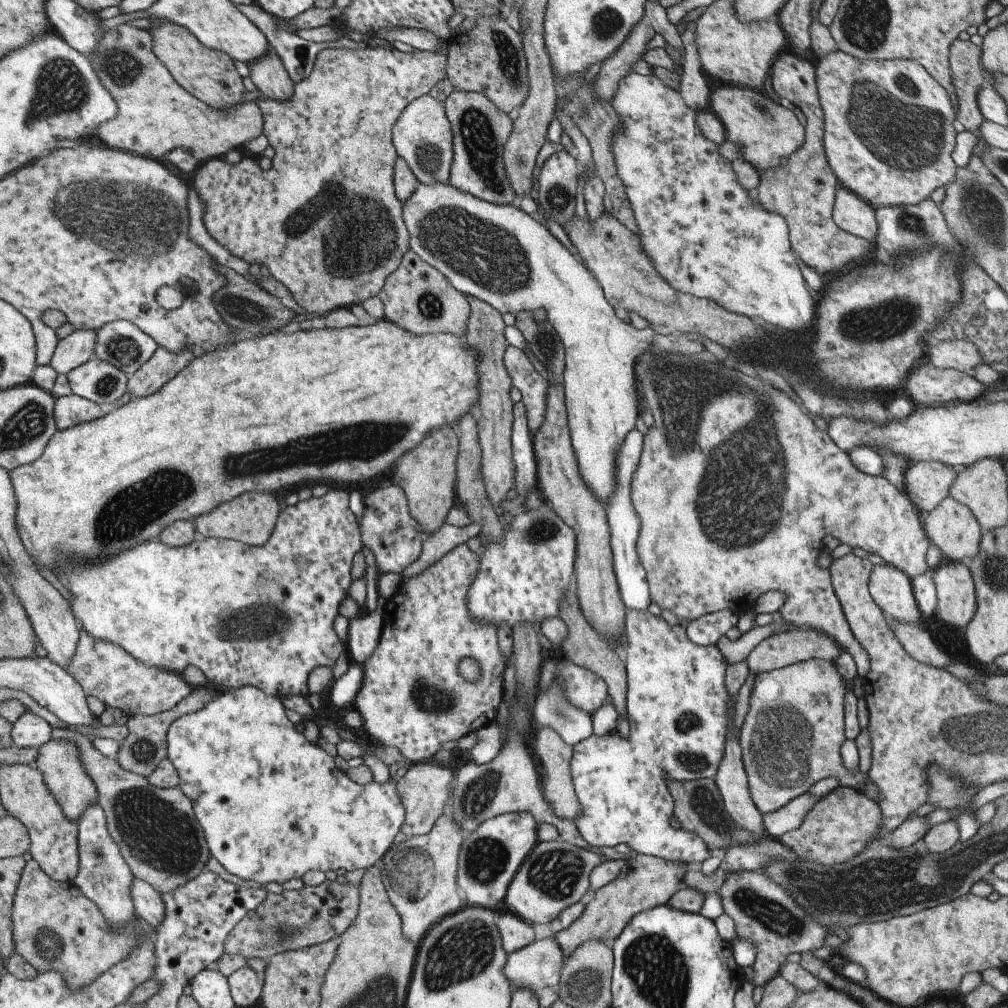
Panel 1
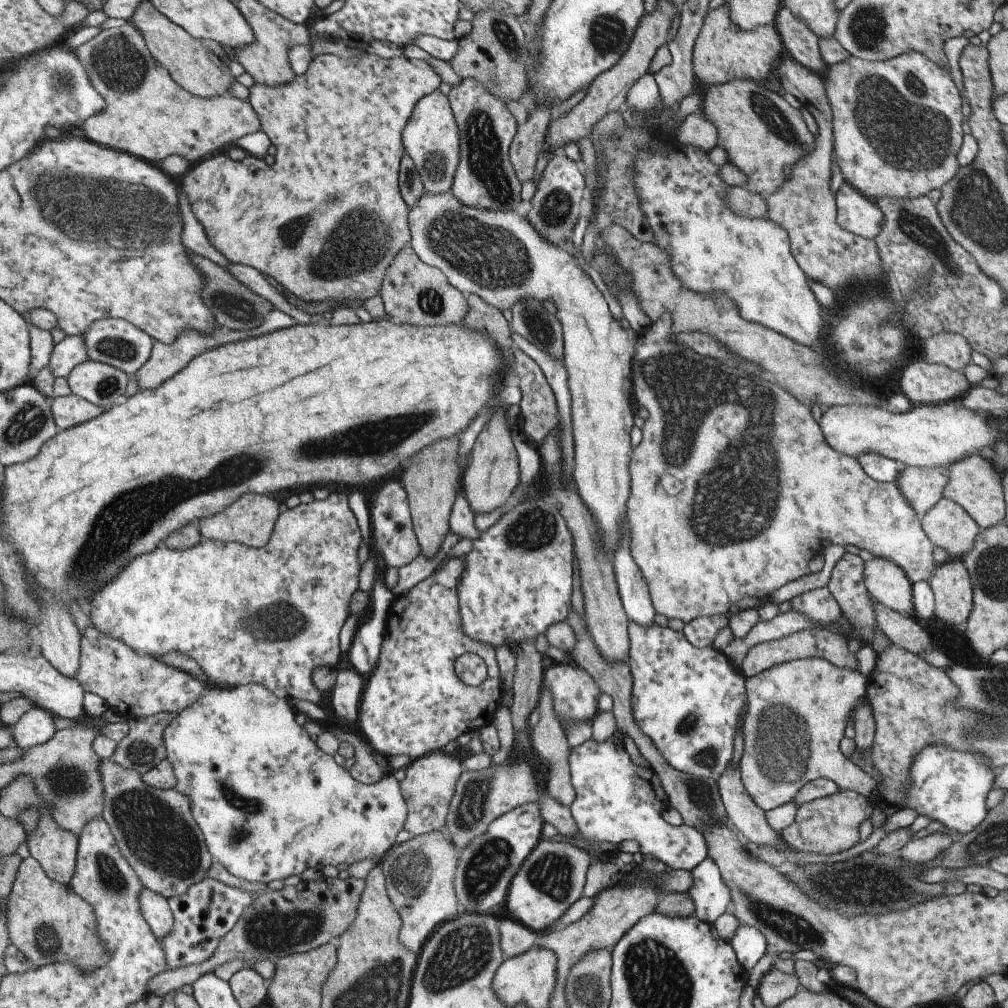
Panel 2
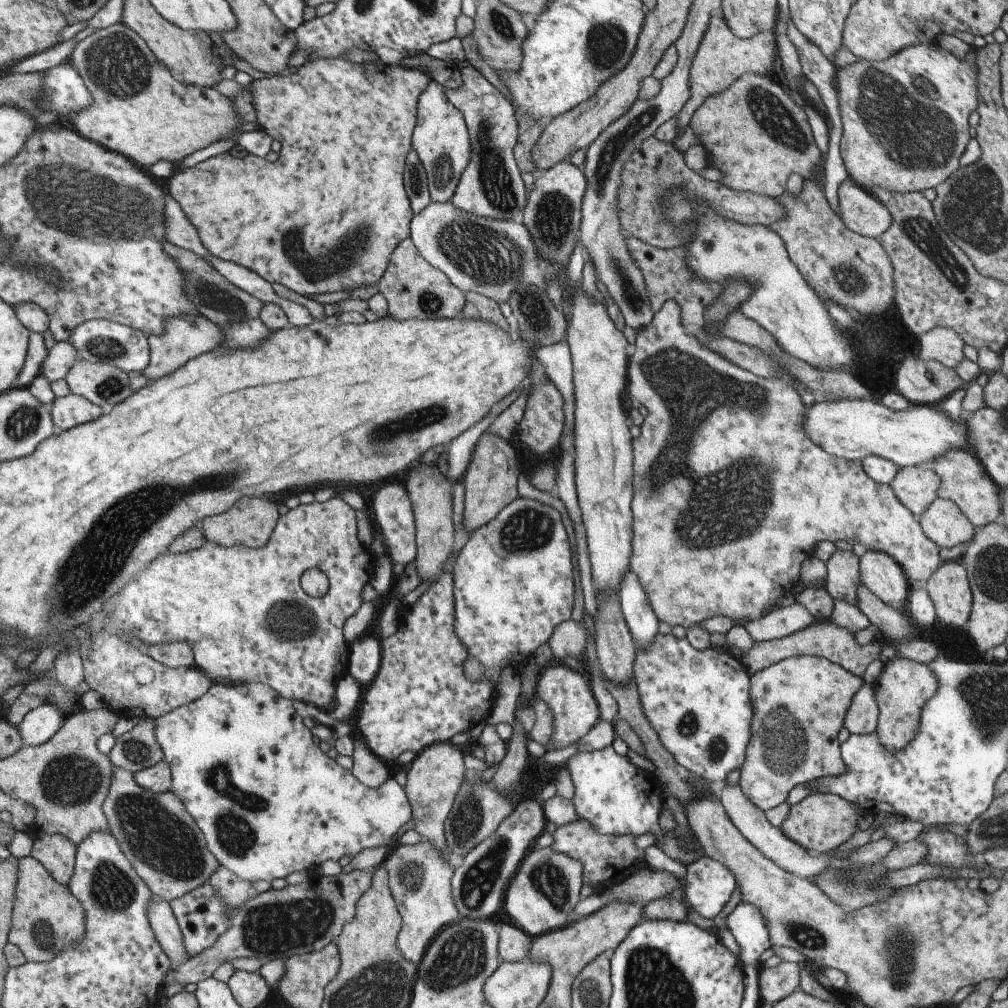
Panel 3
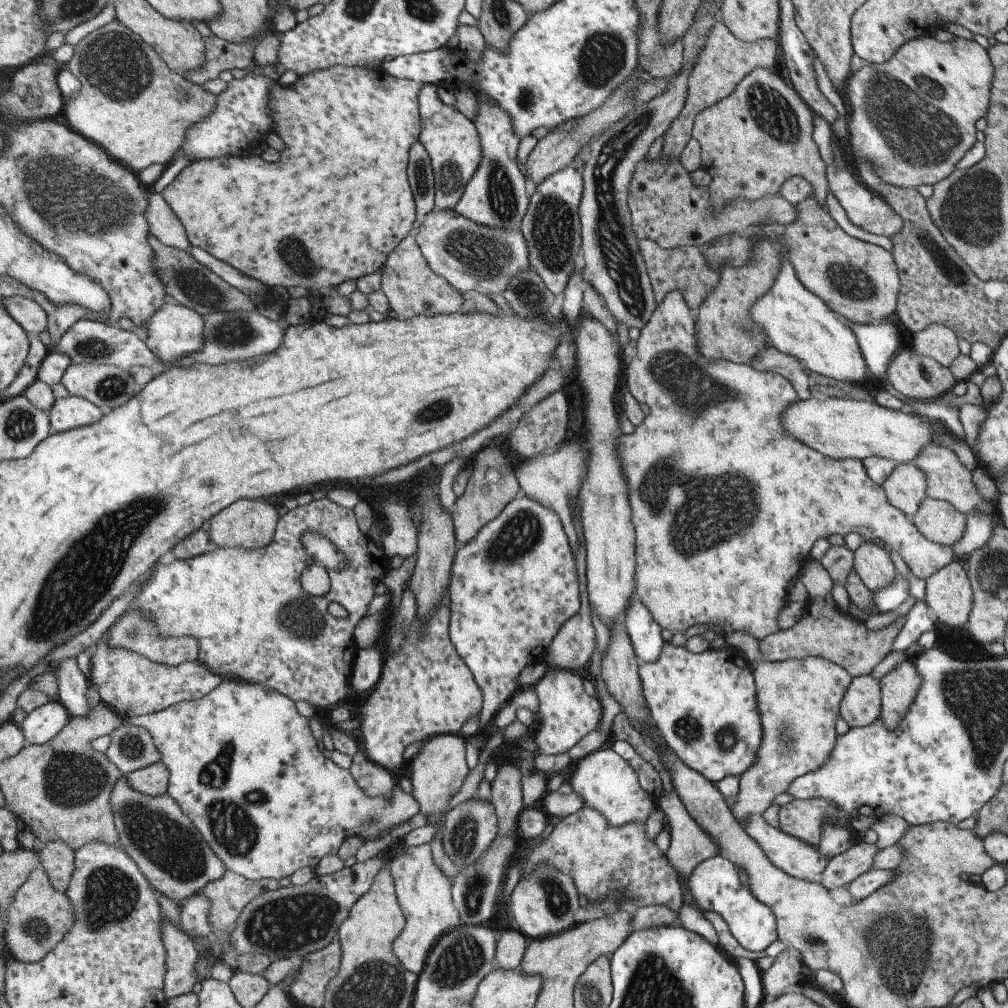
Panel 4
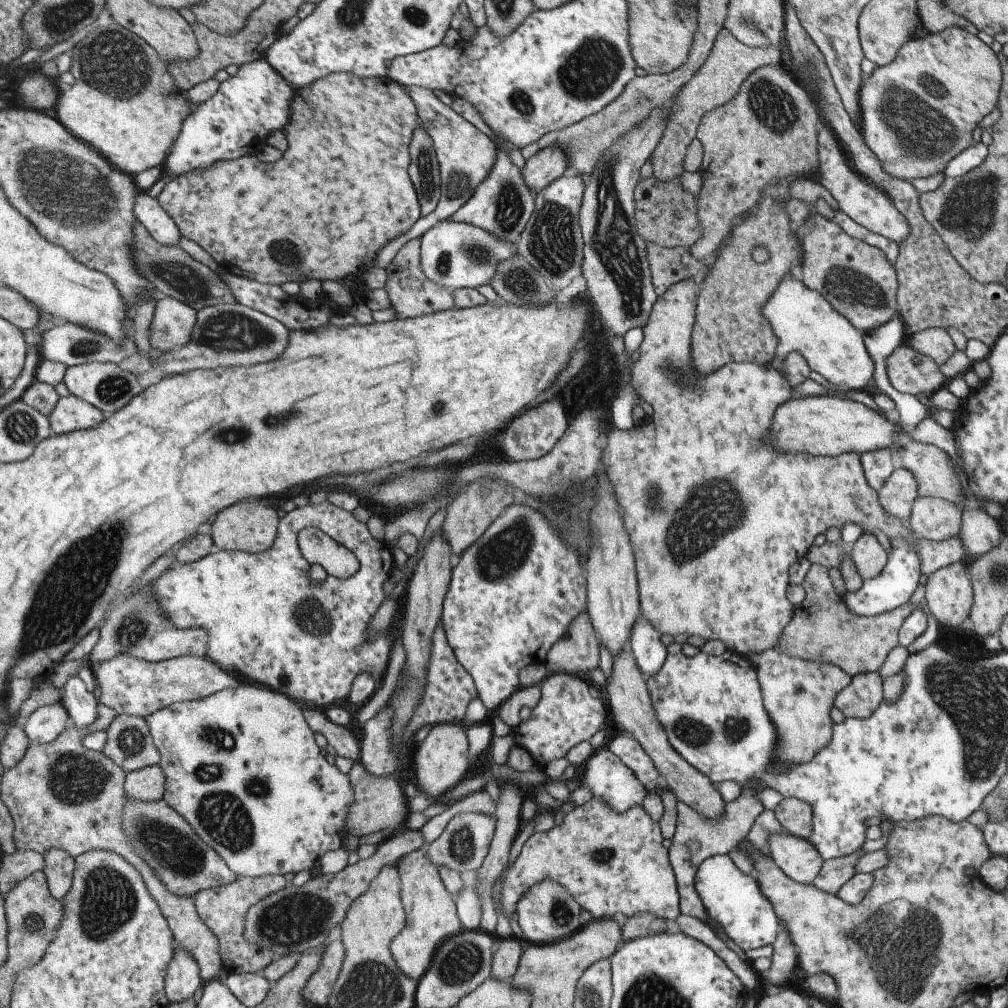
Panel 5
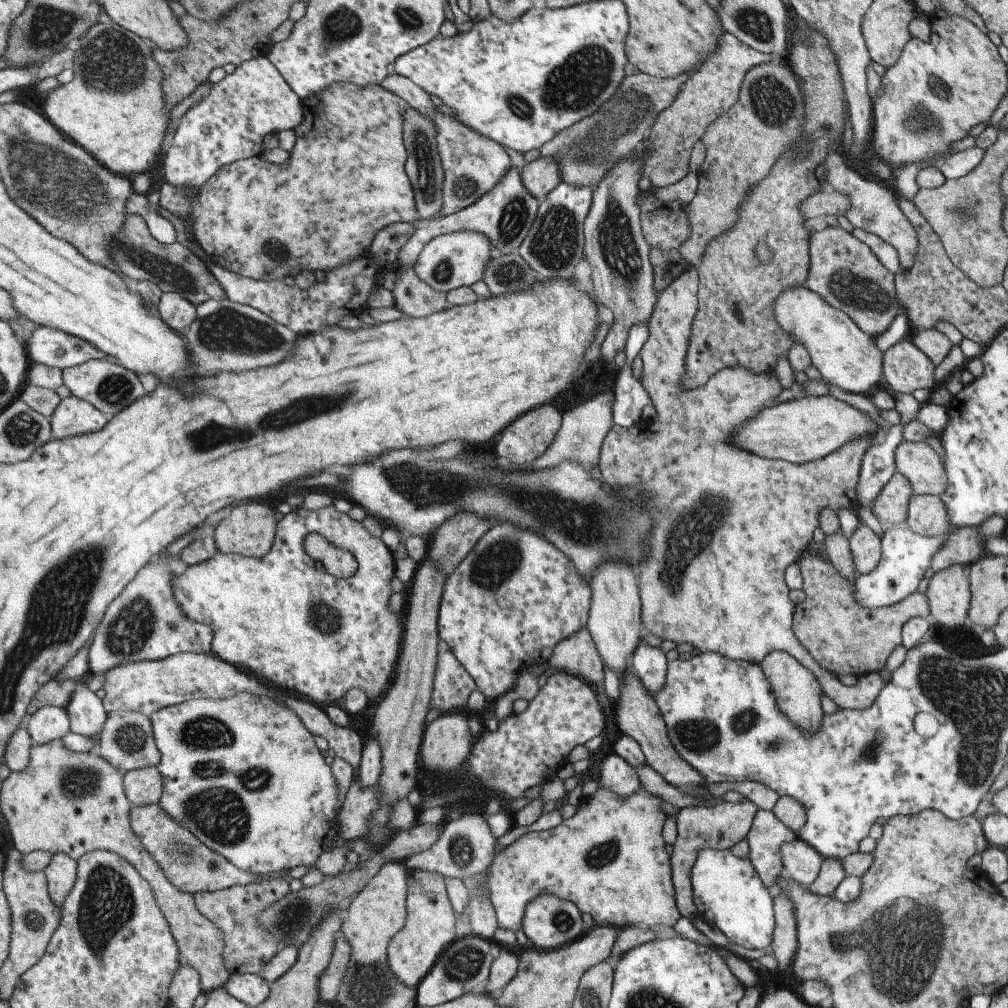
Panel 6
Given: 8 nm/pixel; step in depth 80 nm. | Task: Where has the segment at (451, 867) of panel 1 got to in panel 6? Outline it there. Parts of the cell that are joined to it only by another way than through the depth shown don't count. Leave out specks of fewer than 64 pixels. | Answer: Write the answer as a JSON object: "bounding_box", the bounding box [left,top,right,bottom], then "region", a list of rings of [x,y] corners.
{"bounding_box":[386,869,457,988],"region":[[[406,869],[406,917],[404,925],[389,940],[386,948],[386,959],[396,980],[406,987],[415,988],[417,983],[431,970],[437,956],[451,942],[457,939],[455,935],[456,914],[452,909],[446,893],[444,878],[439,873],[420,871],[419,869]]]}

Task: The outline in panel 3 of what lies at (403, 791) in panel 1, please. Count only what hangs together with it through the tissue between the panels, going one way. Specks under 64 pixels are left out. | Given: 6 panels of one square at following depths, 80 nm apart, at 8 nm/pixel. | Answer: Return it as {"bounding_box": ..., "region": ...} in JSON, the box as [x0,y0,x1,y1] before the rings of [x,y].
{"bounding_box":[402,742,466,861],"region":[[[449,742],[435,743],[416,754],[406,771],[406,782],[402,786],[411,809],[412,829],[421,835],[423,840],[429,841],[446,861],[450,852],[444,839],[444,822],[466,769],[464,757],[457,747],[451,746]]]}

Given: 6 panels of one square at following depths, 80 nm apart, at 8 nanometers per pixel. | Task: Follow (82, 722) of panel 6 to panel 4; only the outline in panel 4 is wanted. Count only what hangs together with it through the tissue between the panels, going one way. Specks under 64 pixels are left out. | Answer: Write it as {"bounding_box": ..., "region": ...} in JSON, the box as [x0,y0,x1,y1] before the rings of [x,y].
{"bounding_box":[52,658,91,718],"region":[[[65,658],[61,660],[52,679],[57,684],[57,693],[54,697],[60,703],[71,718],[81,718],[91,712],[91,706],[87,704],[87,688],[89,683],[77,667],[76,660]]]}

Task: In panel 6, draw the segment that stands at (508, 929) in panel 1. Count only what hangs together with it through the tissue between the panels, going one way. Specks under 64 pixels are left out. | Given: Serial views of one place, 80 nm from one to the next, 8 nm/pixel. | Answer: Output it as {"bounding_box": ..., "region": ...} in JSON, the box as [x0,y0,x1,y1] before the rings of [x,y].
{"bounding_box":[483,947,518,995],"region":[[[496,947],[488,980],[483,988],[484,993],[498,995],[502,988],[511,980],[518,970],[518,950],[508,947]]]}

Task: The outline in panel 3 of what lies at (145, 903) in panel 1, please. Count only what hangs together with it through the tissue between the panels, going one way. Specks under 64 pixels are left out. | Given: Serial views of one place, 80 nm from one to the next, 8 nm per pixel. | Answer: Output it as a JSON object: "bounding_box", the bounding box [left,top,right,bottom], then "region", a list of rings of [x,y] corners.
{"bounding_box":[146,895,187,967],"region":[[[155,895],[151,896],[146,908],[146,917],[159,946],[170,960],[171,967],[187,960],[184,954],[181,933],[170,904]]]}

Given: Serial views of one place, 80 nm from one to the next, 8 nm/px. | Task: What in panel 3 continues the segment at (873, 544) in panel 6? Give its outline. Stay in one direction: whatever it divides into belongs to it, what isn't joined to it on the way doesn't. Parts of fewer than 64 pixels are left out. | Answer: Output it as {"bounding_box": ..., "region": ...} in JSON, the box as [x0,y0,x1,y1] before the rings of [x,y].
{"bounding_box":[858,551,910,607],"region":[[[867,551],[858,558],[860,584],[881,602],[904,607],[910,591],[900,566],[885,553]]]}

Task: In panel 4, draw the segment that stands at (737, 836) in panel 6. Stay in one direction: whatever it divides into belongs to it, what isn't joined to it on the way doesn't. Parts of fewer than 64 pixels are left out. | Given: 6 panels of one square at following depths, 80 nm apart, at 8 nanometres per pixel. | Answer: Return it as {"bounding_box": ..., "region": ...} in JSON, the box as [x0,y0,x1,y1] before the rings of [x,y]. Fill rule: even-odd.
{"bounding_box":[657,632,851,912],"region":[[[731,632],[722,636],[725,646],[743,657],[752,670],[755,700],[763,726],[763,740],[757,750],[755,764],[738,778],[735,804],[729,807],[731,816],[740,827],[751,816],[762,815],[771,802],[785,793],[795,780],[831,755],[835,743],[834,730],[839,702],[851,677],[843,668],[820,657],[788,659],[778,662],[765,660],[759,652],[758,640],[749,634]],[[673,792],[661,793],[657,799],[658,806],[663,811],[664,819],[669,827],[669,834],[671,836],[671,843],[669,848],[664,852],[664,857],[669,862],[669,865],[675,870],[676,874],[681,874],[681,878],[685,880],[685,892],[680,892],[682,902],[691,904],[697,912],[702,912],[697,908],[697,904],[693,902],[693,896],[689,892],[689,886],[687,886],[687,879],[691,876],[694,868],[697,868],[703,860],[712,858],[717,855],[717,844],[705,834],[705,830],[701,830],[701,826],[697,826],[697,822],[693,822],[693,818],[687,814],[687,810],[683,807],[681,800],[677,798],[677,794]]]}

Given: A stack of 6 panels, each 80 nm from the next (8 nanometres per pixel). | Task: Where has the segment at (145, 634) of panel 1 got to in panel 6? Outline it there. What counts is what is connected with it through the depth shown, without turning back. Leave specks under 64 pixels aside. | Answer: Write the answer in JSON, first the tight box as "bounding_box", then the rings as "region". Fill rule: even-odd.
{"bounding_box":[170,504,403,708],"region":[[[332,504],[327,505],[317,510],[304,509],[303,507],[291,509],[287,514],[283,515],[281,520],[276,522],[276,529],[274,532],[274,539],[267,554],[259,558],[253,558],[243,555],[236,555],[233,553],[222,553],[215,551],[215,554],[210,559],[203,562],[187,565],[184,572],[179,575],[173,575],[170,578],[172,585],[170,586],[173,600],[175,604],[182,611],[182,616],[188,621],[195,621],[196,623],[203,623],[211,627],[213,638],[210,642],[210,654],[224,663],[229,662],[231,666],[239,668],[240,671],[248,672],[263,678],[267,682],[271,682],[275,690],[287,694],[287,692],[295,692],[297,698],[303,698],[320,708],[325,708],[327,705],[335,705],[341,702],[343,695],[350,689],[359,687],[362,688],[368,696],[367,705],[374,705],[383,696],[384,692],[389,687],[393,680],[394,666],[398,659],[400,651],[400,638],[402,635],[403,617],[395,616],[387,610],[387,599],[393,593],[391,591],[391,578],[394,577],[393,571],[394,558],[392,553],[385,547],[380,538],[369,535],[369,532],[361,525],[360,522],[352,520],[347,513],[339,512]],[[310,532],[316,532],[326,538],[331,544],[343,548],[351,553],[355,559],[357,570],[350,576],[342,579],[331,576],[325,569],[320,571],[316,568],[314,560],[311,560],[302,547],[303,537]]]}

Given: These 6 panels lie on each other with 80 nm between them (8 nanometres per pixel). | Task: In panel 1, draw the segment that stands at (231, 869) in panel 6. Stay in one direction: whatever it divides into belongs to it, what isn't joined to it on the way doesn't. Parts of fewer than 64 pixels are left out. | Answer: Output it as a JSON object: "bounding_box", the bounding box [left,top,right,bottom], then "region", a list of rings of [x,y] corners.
{"bounding_box":[51,727,209,894],"region":[[[65,727],[51,728],[51,739],[75,745],[80,765],[96,788],[96,802],[104,812],[107,832],[115,844],[118,844],[120,855],[133,877],[150,884],[161,894],[174,891],[174,888],[184,885],[201,871],[206,870],[209,849],[203,831],[193,814],[192,802],[182,790],[177,787],[160,789],[151,786],[145,777],[123,770],[114,758],[103,756],[99,751],[96,751],[91,740],[79,731],[72,731]]]}

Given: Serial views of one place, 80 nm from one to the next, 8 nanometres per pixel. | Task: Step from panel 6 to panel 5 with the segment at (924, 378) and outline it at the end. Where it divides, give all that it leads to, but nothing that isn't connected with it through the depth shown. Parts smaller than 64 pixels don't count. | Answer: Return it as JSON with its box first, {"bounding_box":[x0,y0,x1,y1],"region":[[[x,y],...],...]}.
{"bounding_box":[886,344,948,397],"region":[[[903,344],[888,356],[886,373],[888,381],[898,393],[914,397],[917,394],[930,397],[948,382],[934,360]]]}

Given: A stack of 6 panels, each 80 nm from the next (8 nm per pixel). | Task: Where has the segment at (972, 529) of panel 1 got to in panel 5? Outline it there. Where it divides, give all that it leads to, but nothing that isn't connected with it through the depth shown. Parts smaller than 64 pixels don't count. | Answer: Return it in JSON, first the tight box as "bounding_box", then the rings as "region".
{"bounding_box":[905,497,960,541],"region":[[[919,497],[913,501],[905,524],[913,534],[930,541],[947,541],[960,531],[959,508],[937,497]]]}

